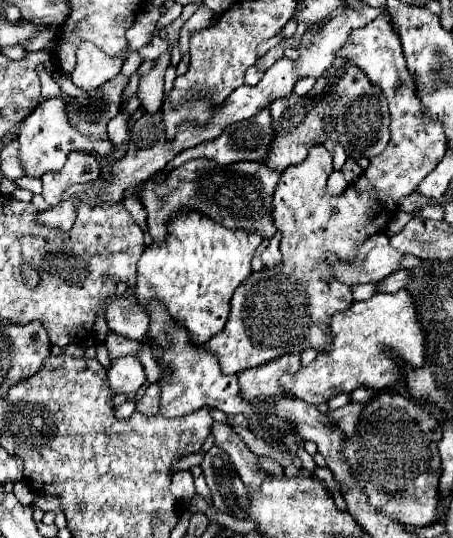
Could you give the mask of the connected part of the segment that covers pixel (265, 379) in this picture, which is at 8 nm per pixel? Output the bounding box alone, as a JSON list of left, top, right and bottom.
[237,354,301,402]

